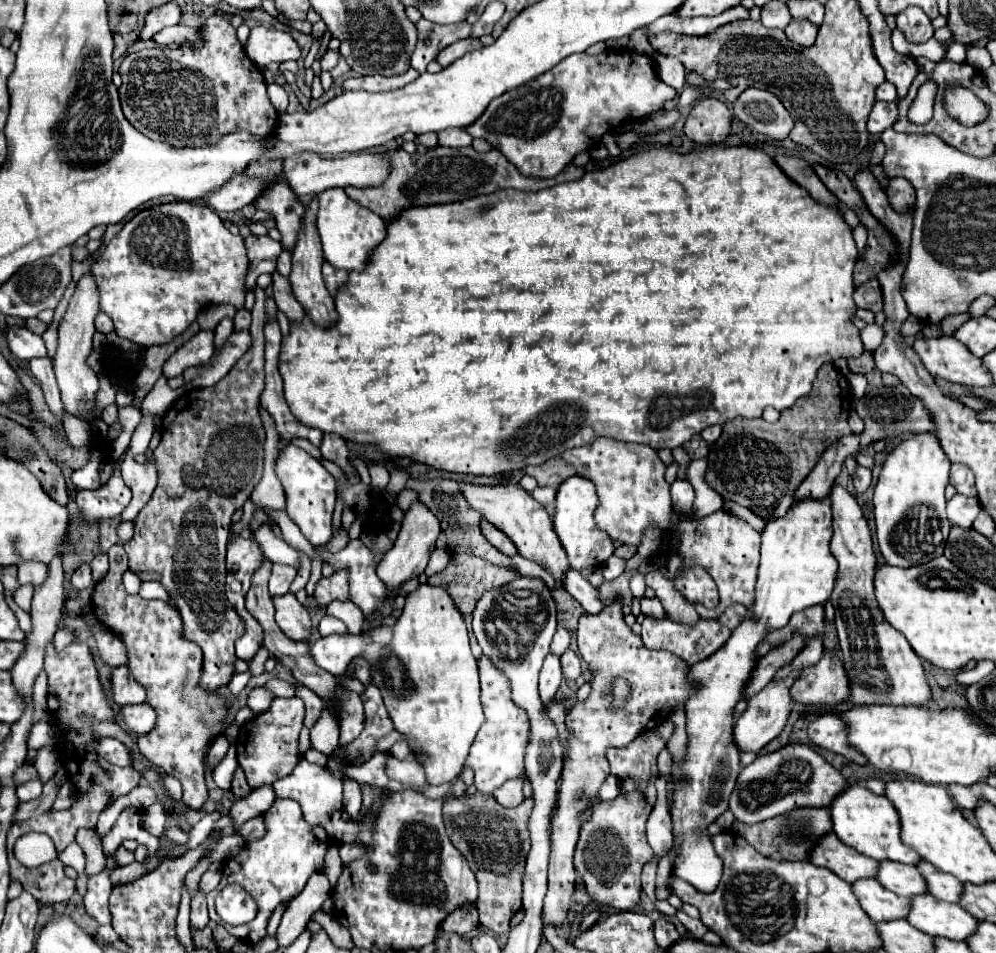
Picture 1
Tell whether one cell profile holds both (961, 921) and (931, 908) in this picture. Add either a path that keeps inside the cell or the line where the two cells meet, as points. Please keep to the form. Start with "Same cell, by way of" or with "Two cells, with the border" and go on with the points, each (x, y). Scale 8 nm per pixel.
Same cell, by way of (944, 920)

